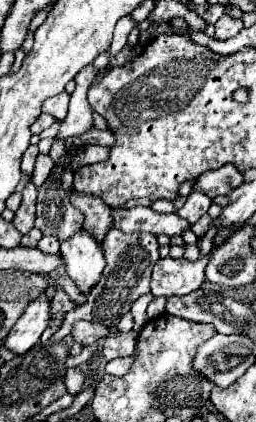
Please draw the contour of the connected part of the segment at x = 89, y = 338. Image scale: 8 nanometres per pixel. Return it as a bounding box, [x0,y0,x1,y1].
[71,322,107,348]

